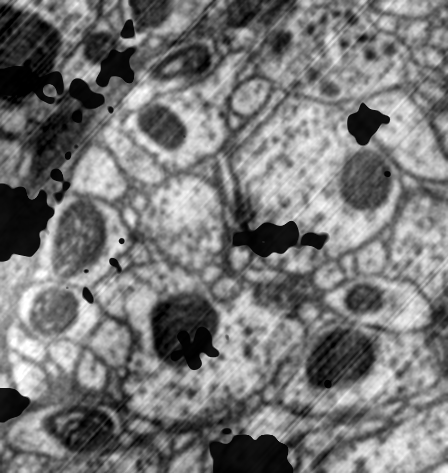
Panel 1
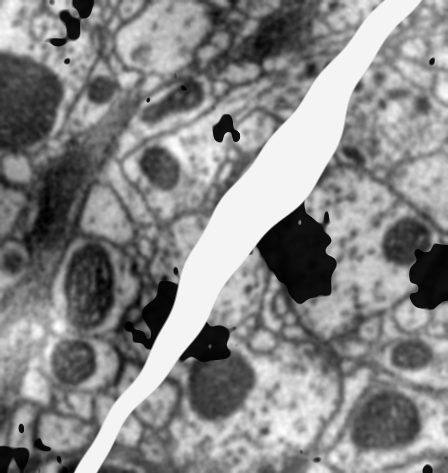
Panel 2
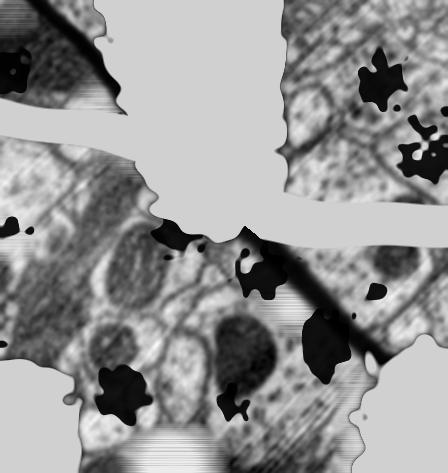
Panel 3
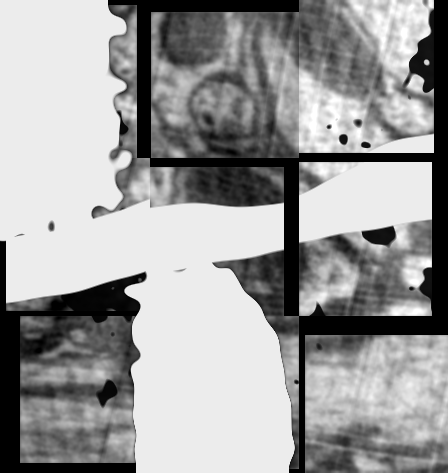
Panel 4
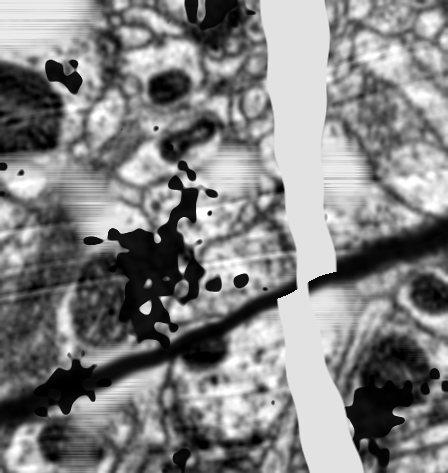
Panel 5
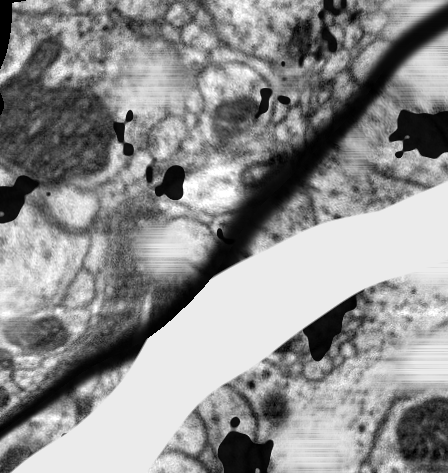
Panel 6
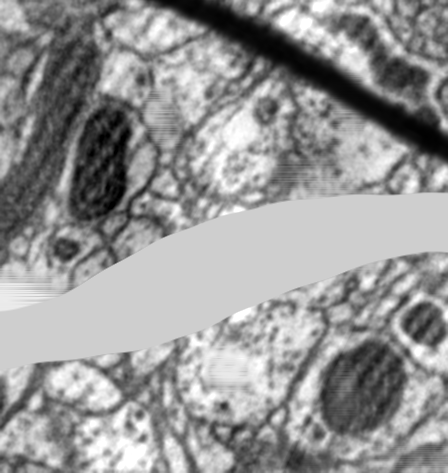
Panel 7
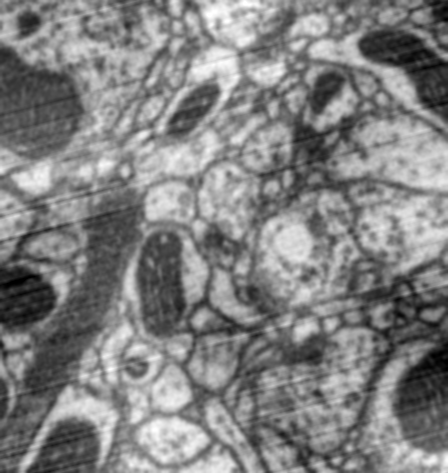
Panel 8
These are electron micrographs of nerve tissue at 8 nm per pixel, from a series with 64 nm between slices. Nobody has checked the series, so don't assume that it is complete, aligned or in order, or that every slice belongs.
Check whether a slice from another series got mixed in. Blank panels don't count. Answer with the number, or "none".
4

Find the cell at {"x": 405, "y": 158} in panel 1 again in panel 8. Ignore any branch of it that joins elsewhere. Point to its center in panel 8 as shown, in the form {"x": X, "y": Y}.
{"x": 386, "y": 145}

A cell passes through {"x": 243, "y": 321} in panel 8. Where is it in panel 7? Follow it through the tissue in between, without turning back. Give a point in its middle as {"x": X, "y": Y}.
{"x": 162, "y": 182}

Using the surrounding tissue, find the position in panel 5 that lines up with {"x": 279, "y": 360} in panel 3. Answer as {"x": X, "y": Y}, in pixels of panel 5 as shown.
{"x": 237, "y": 346}

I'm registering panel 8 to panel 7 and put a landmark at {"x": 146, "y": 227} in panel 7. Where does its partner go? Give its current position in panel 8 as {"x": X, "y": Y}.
{"x": 215, "y": 352}

